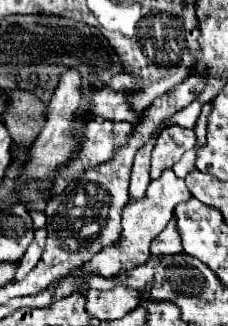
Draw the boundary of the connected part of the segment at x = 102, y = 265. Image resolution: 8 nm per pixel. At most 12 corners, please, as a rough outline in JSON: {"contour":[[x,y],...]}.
{"contour":[[172,169],[124,207],[120,241],[56,285],[80,291],[80,273],[116,277],[148,261],[150,241],[188,201]]}

